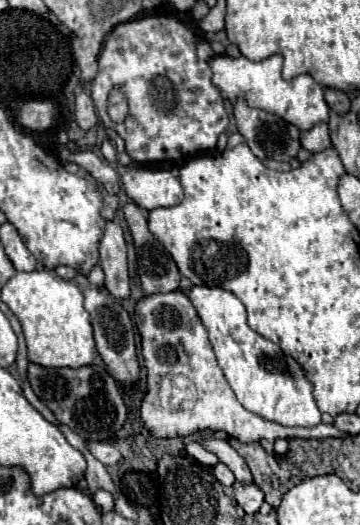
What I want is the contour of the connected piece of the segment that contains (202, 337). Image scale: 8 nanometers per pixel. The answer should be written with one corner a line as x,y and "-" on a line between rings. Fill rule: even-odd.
180,290
164,292
164,294
152,294
144,296
136,304
134,314
136,326
142,336
142,356
148,370
148,392
144,396
140,414
146,424
146,428
158,436
188,436
204,430
226,430
232,438
238,438
240,442
256,442
256,440
276,440
276,438
328,438
328,436
342,436
340,430
336,430
334,424
318,424
312,428
296,426
286,428
276,422
264,420
252,412
248,412
230,390
218,362
212,350
212,344
208,340
208,334
188,300
188,296
-
182,374
196,386
196,404
190,410
164,410
160,402
160,384
166,376

